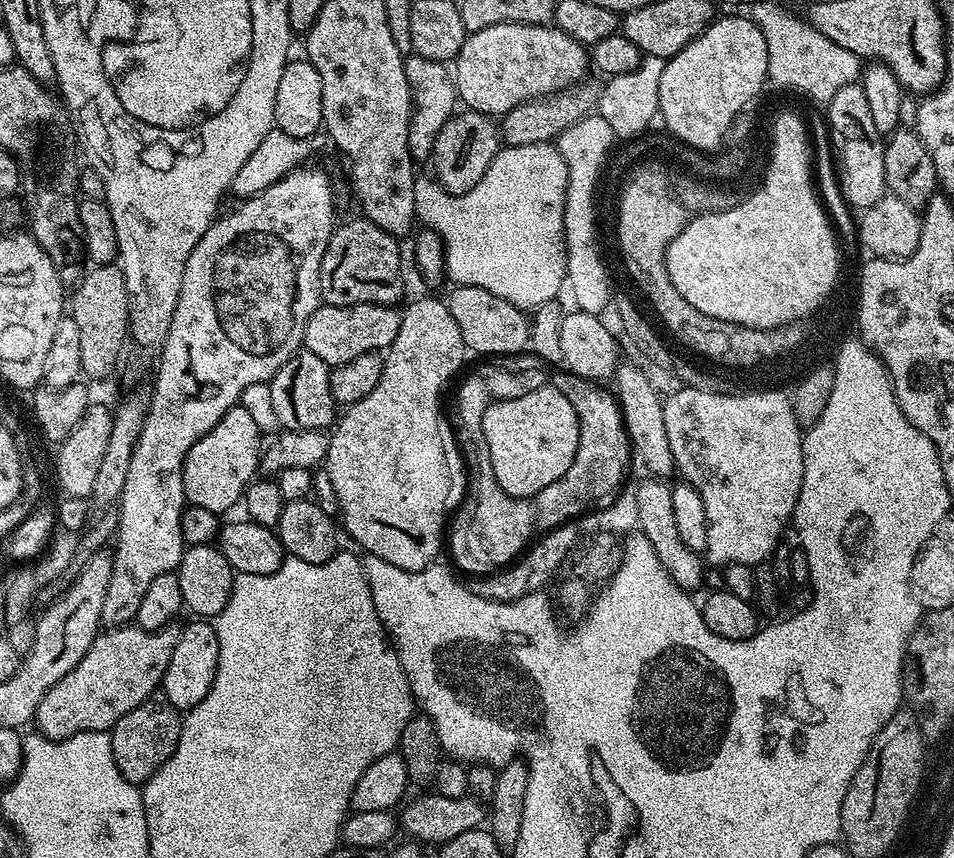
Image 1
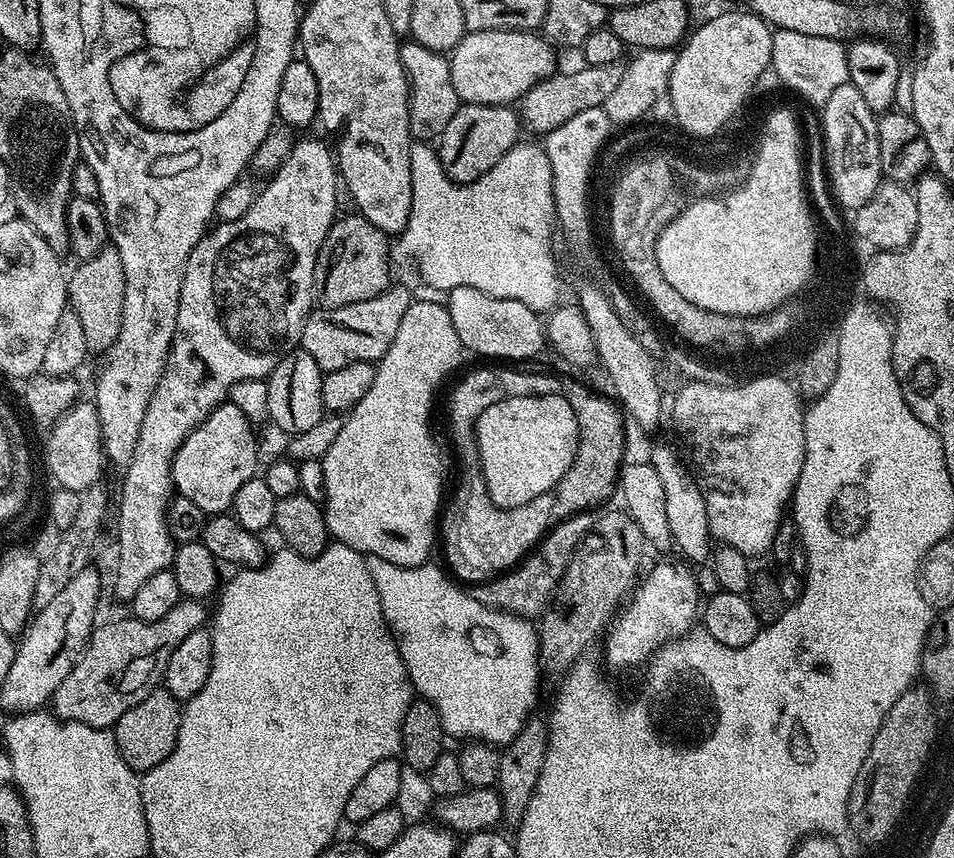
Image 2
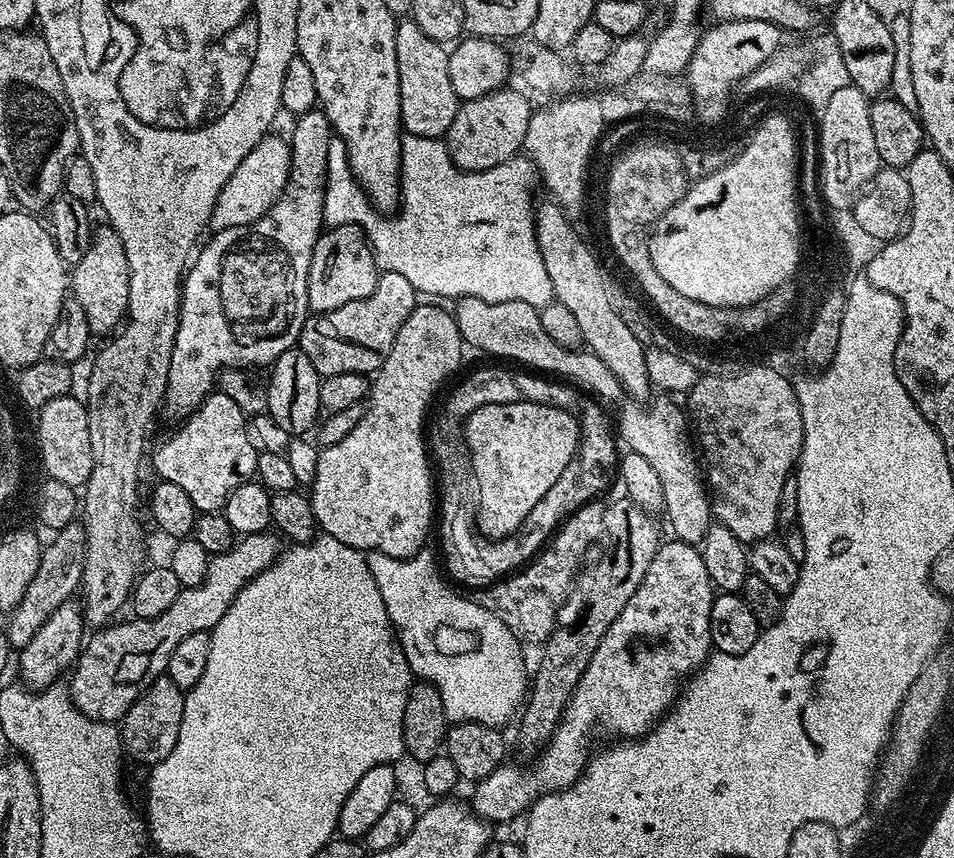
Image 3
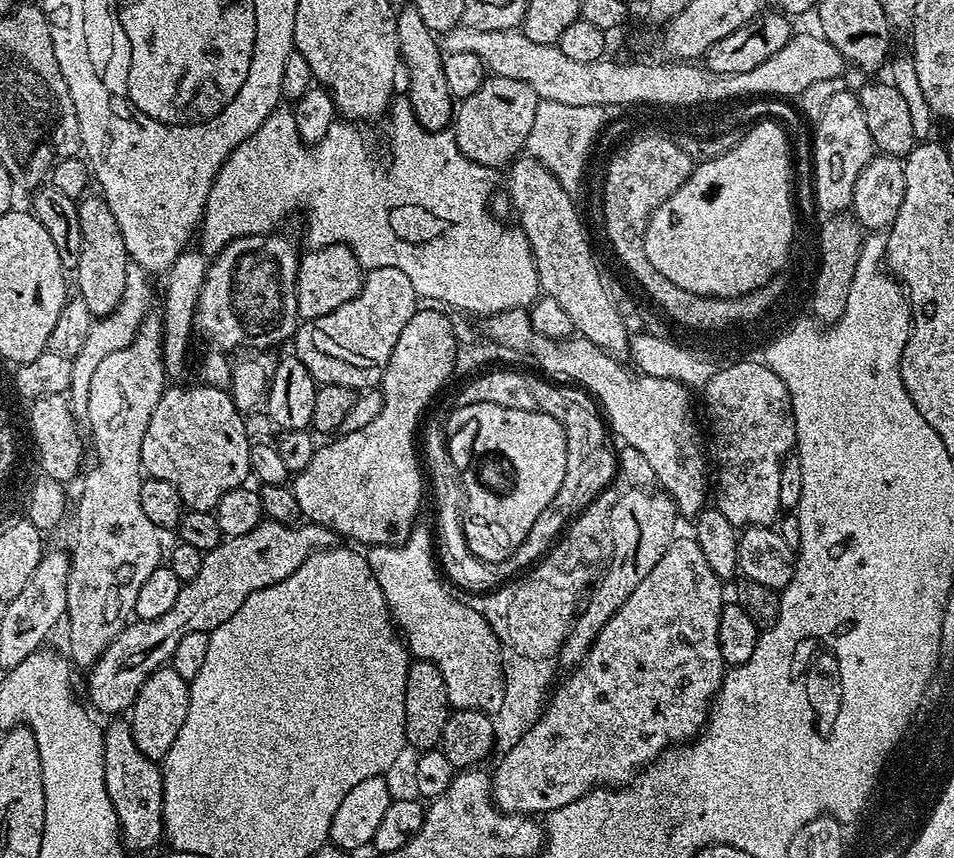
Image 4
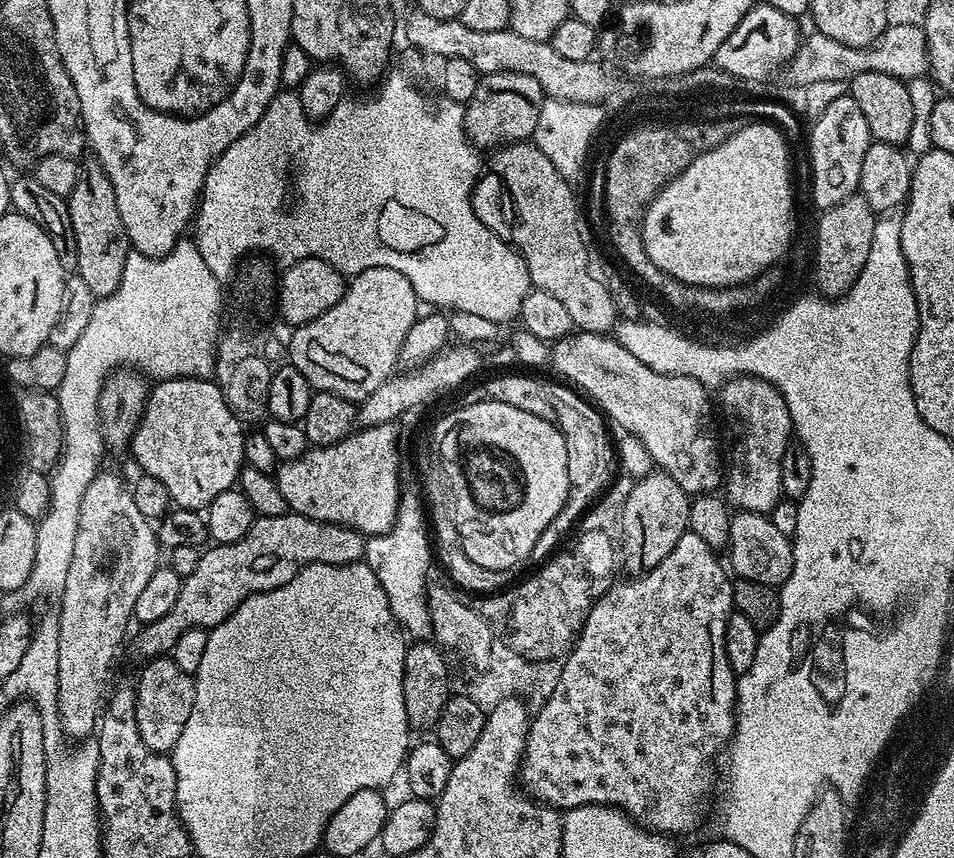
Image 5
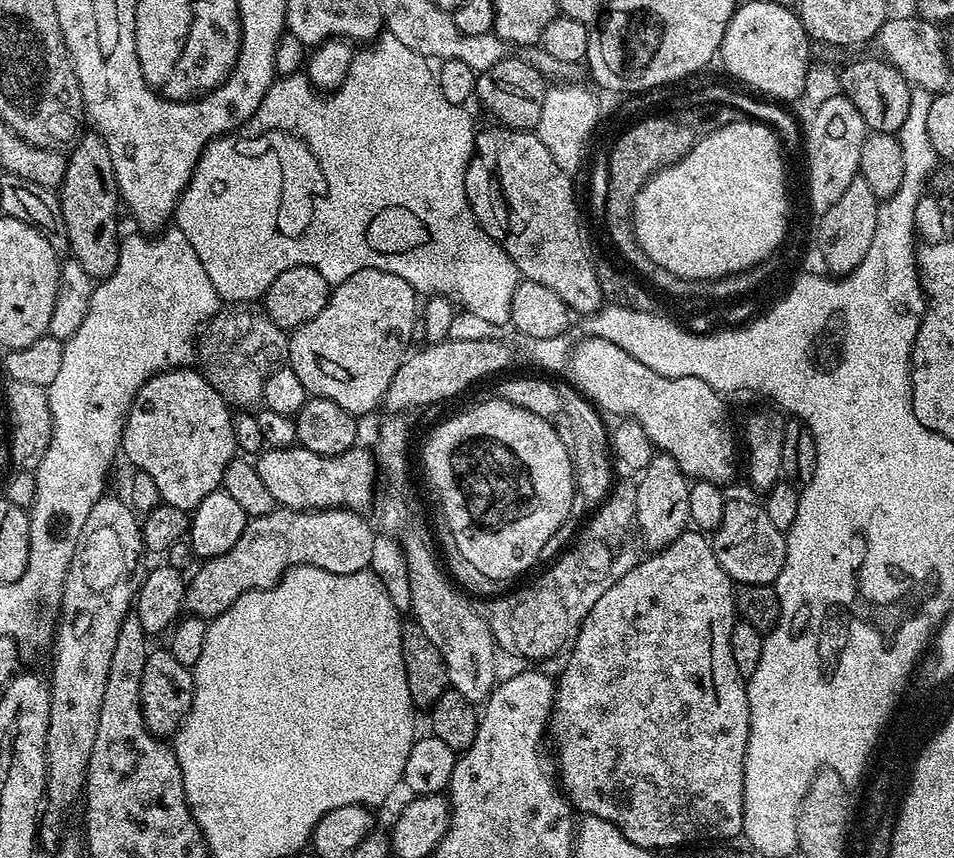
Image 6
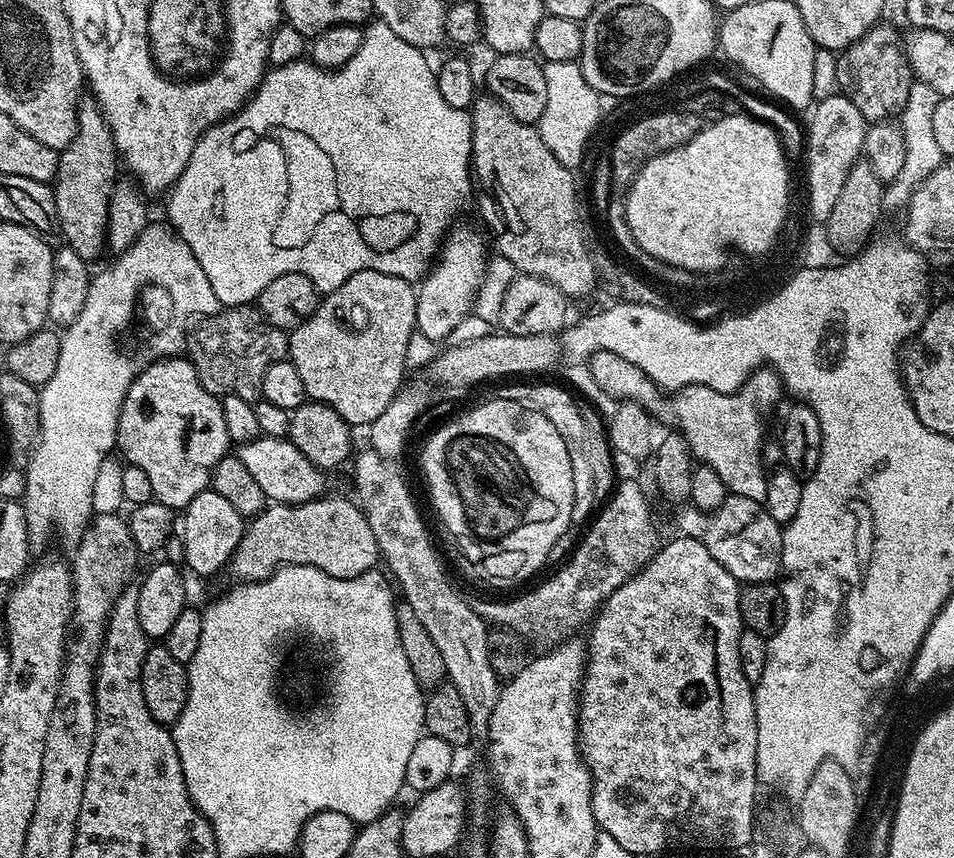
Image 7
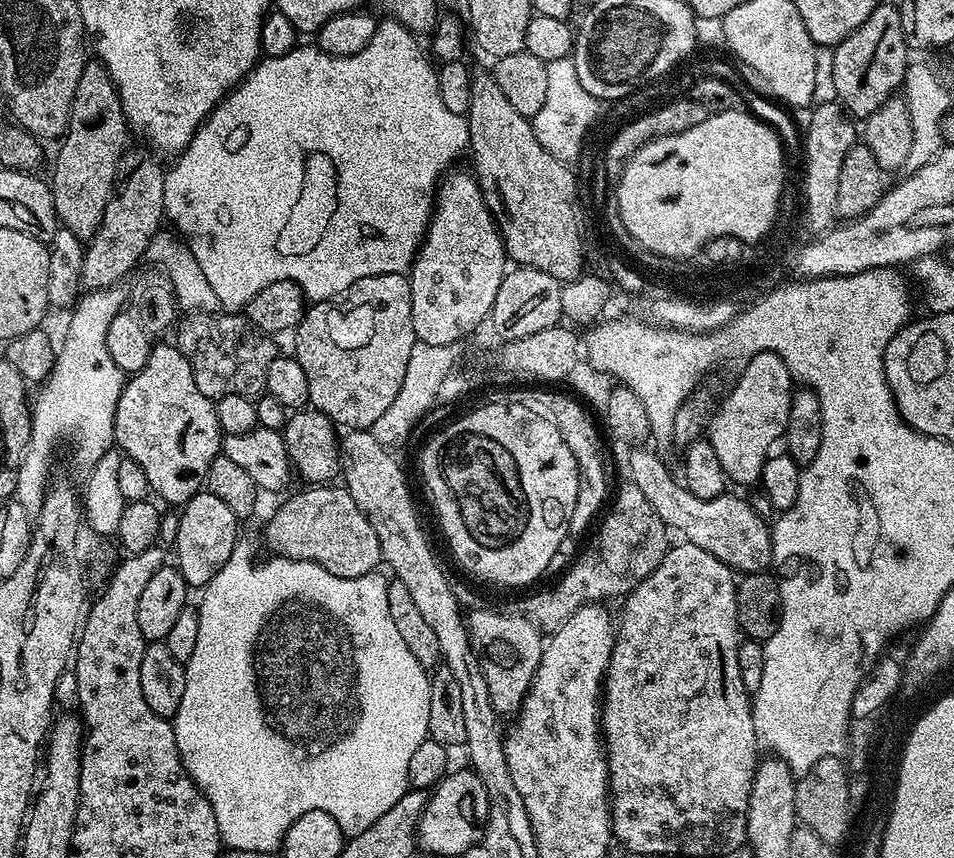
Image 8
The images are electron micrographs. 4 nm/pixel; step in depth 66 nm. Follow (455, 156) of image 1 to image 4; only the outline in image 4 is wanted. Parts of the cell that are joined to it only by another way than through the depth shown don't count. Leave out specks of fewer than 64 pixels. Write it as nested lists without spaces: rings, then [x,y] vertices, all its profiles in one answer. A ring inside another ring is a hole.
[[[489,75],[474,94],[455,105],[450,131],[458,150],[474,164],[503,169],[525,151],[540,101],[540,96],[534,94],[534,86],[518,82],[518,78]]]

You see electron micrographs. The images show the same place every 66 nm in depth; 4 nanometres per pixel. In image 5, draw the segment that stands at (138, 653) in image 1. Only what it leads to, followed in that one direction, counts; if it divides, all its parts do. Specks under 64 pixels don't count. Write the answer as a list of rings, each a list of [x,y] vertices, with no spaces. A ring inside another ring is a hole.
[[[289,510],[282,516],[256,516],[250,530],[238,542],[213,543],[198,558],[194,574],[183,577],[174,610],[158,622],[141,627],[136,648],[149,657],[171,653],[174,642],[191,628],[214,629],[238,610],[246,598],[286,586],[307,564],[355,564],[364,559],[363,532],[298,516]]]

